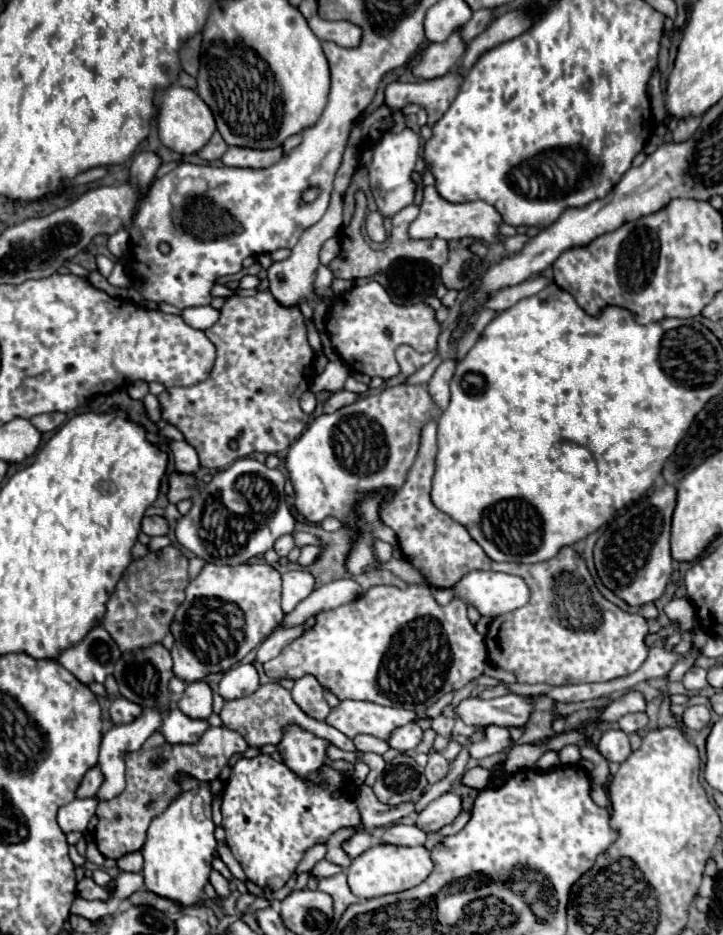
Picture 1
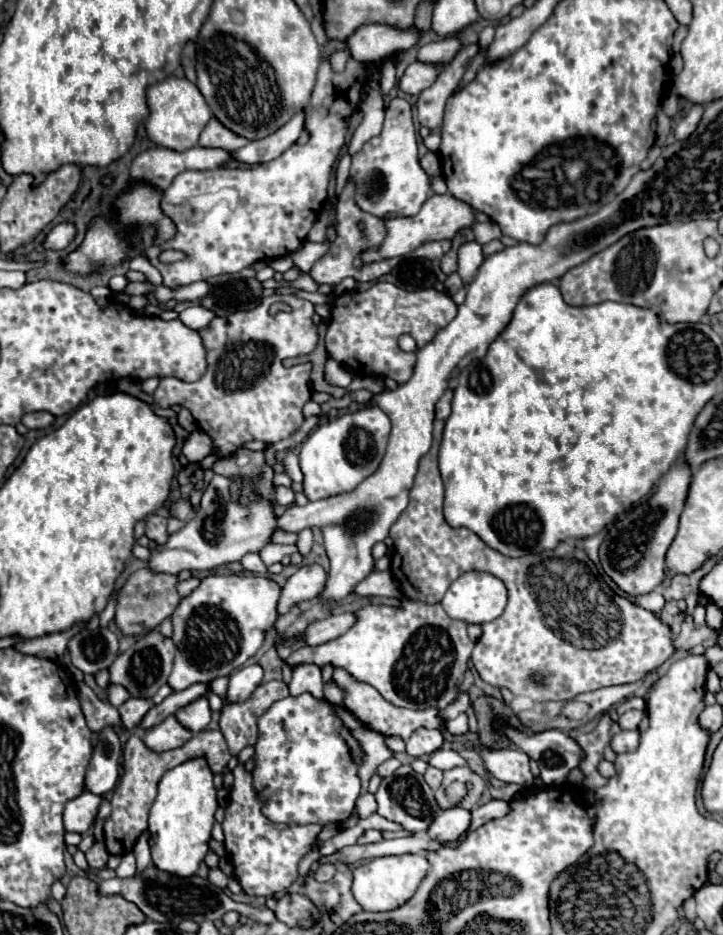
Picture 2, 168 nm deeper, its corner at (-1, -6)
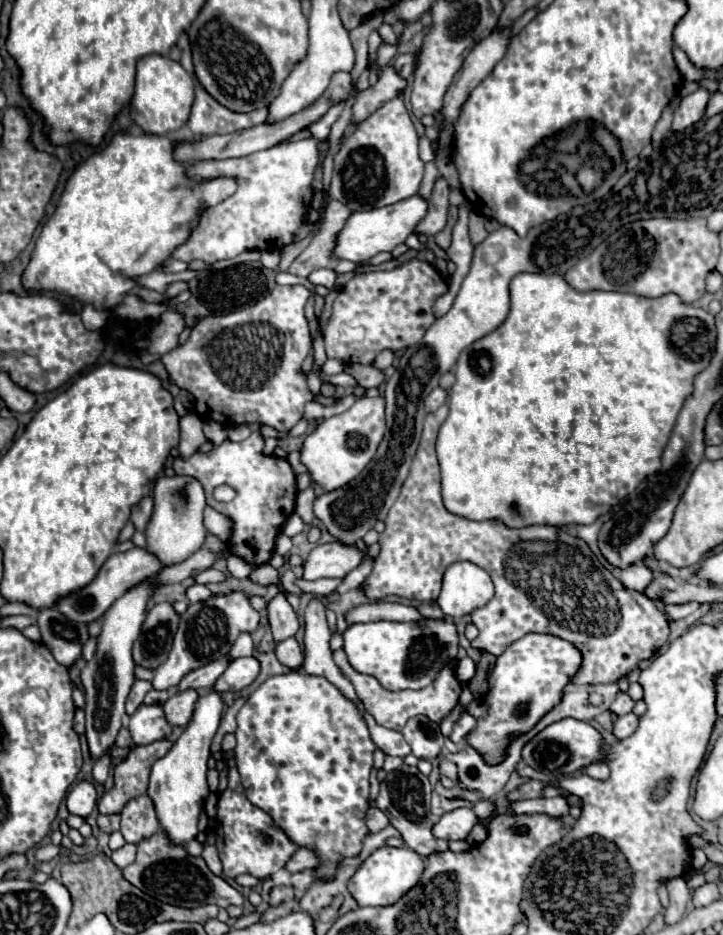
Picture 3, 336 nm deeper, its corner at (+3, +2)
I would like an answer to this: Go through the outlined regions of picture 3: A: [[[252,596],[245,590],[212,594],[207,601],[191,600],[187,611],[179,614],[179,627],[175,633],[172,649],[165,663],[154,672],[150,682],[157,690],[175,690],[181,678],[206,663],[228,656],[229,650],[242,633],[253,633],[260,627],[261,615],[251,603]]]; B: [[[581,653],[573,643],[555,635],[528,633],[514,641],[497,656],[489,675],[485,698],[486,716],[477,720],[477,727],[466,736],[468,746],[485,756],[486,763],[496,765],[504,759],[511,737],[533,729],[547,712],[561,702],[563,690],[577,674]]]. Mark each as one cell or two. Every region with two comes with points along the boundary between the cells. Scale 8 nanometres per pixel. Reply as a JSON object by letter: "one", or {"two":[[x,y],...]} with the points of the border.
{"A":"one","B":"one"}

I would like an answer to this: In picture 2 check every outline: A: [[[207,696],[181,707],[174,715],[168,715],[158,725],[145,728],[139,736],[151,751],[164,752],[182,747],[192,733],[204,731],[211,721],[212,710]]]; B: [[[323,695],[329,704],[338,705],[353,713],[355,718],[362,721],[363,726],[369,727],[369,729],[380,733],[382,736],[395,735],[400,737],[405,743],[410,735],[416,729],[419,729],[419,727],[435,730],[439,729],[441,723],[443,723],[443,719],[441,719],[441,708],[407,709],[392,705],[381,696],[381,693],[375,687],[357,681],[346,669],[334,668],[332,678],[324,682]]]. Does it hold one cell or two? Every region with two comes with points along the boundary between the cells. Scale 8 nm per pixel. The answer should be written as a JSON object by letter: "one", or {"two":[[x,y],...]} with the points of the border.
{"A":{"two":[[174,714],[182,724],[191,734]]},"B":{"two":[[331,678],[344,690],[343,702],[346,708]]}}

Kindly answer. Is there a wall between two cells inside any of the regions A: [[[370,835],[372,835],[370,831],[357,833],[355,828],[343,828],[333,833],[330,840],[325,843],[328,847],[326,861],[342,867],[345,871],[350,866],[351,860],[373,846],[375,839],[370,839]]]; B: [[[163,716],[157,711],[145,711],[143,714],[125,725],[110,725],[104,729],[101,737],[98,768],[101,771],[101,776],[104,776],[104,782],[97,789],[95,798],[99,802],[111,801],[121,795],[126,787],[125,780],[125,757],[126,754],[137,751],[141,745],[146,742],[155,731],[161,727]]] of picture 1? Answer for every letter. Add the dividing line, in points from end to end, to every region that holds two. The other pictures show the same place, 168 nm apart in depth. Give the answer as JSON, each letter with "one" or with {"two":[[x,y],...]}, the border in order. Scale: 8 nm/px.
{"A":{"two":[[356,831],[340,845],[345,854],[351,859]]},"B":"one"}

